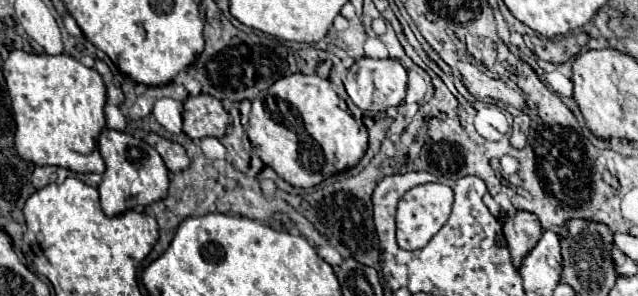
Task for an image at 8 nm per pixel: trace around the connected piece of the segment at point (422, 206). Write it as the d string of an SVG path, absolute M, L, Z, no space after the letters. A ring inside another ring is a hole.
M439 182L419 184L403 194L397 204L397 244L403 250L419 250L423 248L447 222L453 206L453 192L449 186Z

